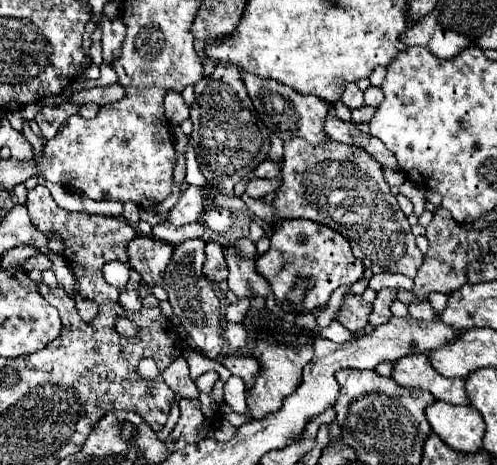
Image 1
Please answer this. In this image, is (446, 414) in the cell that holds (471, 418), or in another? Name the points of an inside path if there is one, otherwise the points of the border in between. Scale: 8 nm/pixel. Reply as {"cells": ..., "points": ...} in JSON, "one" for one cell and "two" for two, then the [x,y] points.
{"cells":"one","points":[[459,424]]}

